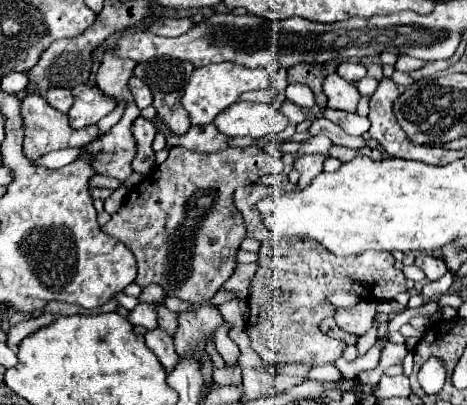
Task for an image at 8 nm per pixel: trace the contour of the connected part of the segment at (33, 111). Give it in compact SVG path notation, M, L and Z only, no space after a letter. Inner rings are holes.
M28 95L22 101L22 113L24 113L24 155L30 157L32 161L44 157L50 151L58 151L58 149L66 149L66 147L84 147L90 141L102 137L102 131L92 125L92 127L84 127L84 129L72 129L68 123L68 117L56 109L52 109L42 95Z

